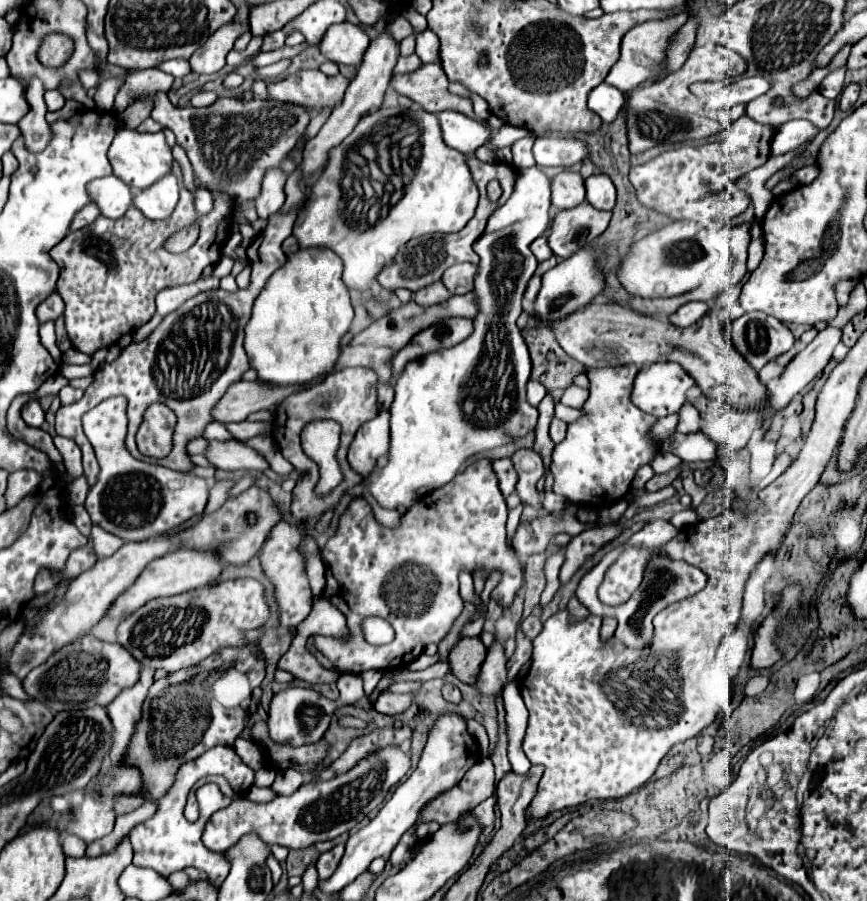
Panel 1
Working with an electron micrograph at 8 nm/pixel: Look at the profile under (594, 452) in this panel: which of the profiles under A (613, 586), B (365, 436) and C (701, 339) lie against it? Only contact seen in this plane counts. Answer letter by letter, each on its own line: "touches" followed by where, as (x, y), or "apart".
A: apart
B: apart
C: touches (615, 366)

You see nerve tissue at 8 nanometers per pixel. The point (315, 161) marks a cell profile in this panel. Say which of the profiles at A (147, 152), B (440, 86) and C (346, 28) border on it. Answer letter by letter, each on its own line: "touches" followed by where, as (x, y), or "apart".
A: apart
B: touches (389, 79)
C: touches (364, 52)

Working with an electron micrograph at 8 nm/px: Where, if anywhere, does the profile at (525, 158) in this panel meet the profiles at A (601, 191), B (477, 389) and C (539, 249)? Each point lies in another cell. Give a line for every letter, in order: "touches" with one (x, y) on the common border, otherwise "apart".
A: apart
B: touches (527, 167)
C: apart

